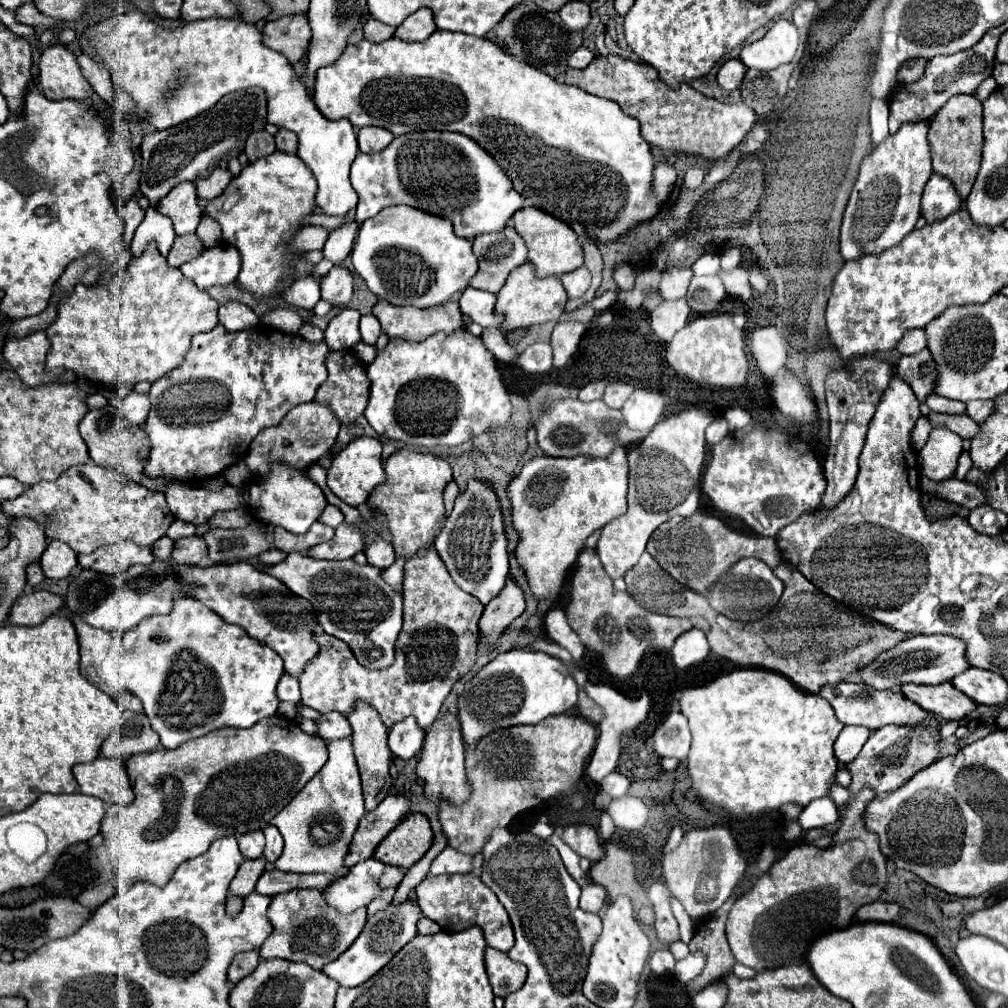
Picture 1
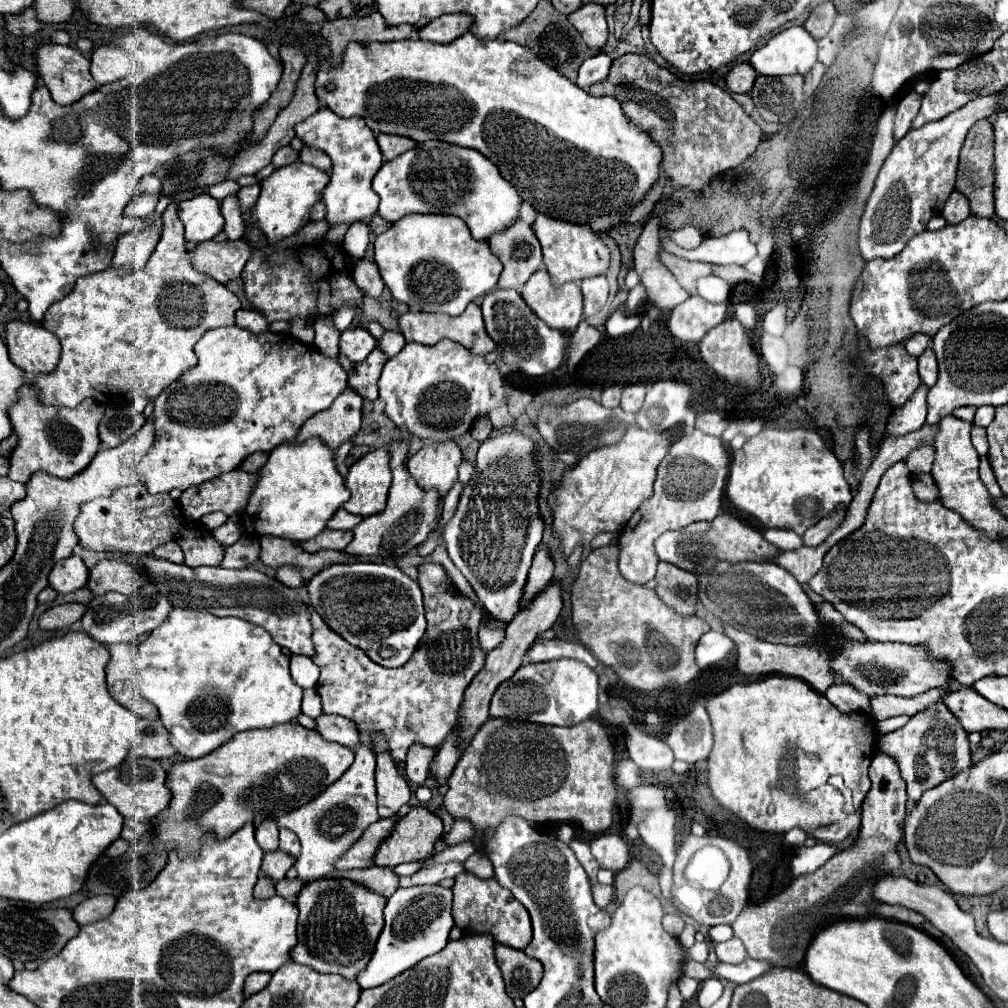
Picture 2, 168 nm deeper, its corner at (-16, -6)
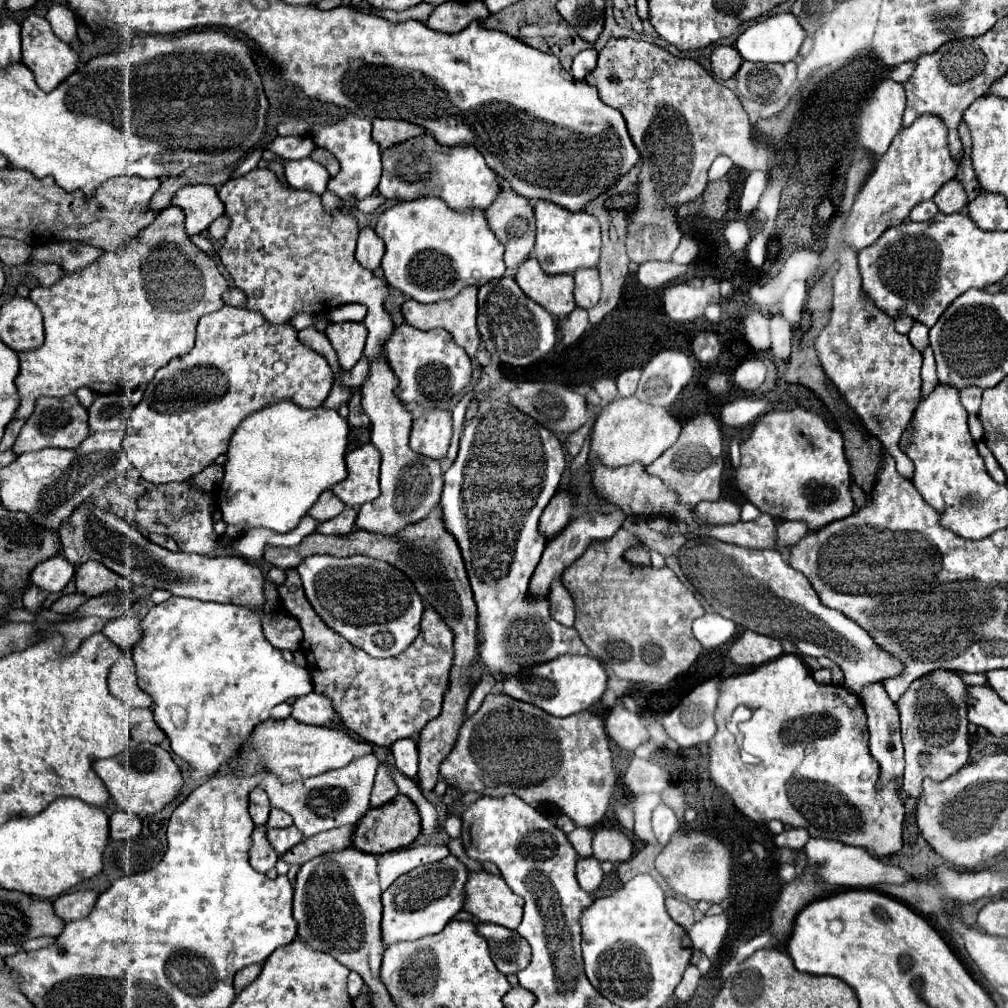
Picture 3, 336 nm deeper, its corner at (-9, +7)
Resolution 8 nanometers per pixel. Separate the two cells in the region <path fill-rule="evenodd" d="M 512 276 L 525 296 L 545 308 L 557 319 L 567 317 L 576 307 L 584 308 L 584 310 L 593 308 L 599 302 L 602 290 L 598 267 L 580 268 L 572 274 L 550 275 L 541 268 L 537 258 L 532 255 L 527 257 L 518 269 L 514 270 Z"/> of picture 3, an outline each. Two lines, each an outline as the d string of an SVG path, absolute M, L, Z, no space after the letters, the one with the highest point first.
M530 255L512 276L525 296L545 308L554 318L567 317L576 308L572 274L547 274L537 258Z
M598 267L580 268L572 272L576 307L589 310L597 305L601 295L601 280Z

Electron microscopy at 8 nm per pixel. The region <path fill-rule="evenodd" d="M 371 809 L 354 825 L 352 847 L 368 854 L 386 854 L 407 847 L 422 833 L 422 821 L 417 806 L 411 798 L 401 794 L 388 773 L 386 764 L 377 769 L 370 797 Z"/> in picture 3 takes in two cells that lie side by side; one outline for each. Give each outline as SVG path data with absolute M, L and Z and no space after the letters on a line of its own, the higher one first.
M380 764L379 769L377 769L370 797L371 806L373 808L383 806L384 804L390 802L390 800L393 800L393 798L395 798L395 796L399 793L400 792L395 785L395 781L386 769L386 764Z
M397 794L393 800L378 808L371 807L354 825L352 847L368 854L386 854L407 847L422 833L422 821L417 806L405 794Z

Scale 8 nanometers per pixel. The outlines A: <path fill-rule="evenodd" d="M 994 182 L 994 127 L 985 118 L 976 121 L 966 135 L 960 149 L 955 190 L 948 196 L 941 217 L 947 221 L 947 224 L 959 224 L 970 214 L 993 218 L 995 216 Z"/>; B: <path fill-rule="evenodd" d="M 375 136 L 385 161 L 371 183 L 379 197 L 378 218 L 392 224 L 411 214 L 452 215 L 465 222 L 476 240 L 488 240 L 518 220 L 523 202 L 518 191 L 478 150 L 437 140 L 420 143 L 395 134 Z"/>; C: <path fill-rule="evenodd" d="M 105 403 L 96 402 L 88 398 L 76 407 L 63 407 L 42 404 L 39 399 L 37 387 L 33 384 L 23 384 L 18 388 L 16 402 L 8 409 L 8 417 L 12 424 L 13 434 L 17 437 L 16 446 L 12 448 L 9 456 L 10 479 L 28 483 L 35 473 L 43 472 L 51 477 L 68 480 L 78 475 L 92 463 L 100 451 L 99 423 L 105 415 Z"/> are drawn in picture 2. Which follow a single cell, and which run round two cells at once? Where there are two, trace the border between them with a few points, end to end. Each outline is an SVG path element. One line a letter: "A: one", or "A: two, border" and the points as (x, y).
A: two, border (955, 190), (958, 190), (967, 199), (971, 213)
B: two, border (417, 142), (412, 148), (385, 161)
C: one

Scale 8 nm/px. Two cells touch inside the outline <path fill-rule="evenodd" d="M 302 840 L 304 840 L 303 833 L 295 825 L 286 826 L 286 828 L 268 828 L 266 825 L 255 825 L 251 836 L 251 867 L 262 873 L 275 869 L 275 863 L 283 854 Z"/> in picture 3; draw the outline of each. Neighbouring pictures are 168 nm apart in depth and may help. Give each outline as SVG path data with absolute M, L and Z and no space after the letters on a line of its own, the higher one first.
M255 825L251 836L250 864L257 872L262 873L275 869L275 863L281 858L267 839L267 829L266 825Z
M295 825L286 828L268 828L266 836L280 857L304 840L303 833Z

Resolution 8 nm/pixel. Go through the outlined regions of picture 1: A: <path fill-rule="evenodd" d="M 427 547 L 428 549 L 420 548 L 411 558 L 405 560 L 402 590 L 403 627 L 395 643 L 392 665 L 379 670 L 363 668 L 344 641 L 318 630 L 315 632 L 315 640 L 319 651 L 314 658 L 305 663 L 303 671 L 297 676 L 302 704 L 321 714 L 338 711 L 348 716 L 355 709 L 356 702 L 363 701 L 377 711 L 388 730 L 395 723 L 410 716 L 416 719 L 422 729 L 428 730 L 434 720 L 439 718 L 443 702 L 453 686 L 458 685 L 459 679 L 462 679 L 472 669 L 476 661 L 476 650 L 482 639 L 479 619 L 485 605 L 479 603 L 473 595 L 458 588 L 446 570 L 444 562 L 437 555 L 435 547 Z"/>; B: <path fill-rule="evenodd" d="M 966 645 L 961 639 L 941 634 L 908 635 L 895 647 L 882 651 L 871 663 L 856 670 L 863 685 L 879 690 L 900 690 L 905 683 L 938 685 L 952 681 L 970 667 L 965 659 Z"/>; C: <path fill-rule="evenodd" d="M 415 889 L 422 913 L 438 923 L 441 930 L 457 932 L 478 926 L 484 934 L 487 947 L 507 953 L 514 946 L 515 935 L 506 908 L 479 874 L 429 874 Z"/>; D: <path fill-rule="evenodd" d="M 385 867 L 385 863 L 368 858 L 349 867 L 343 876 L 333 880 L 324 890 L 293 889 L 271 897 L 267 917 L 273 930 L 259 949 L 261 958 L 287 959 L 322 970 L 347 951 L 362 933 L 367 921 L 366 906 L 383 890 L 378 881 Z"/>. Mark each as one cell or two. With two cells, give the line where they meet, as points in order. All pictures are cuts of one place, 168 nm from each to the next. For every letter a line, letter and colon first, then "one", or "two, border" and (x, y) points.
A: one
B: one
C: one
D: two, border (323, 890), (324, 900), (342, 912), (347, 913), (357, 908), (365, 908)

